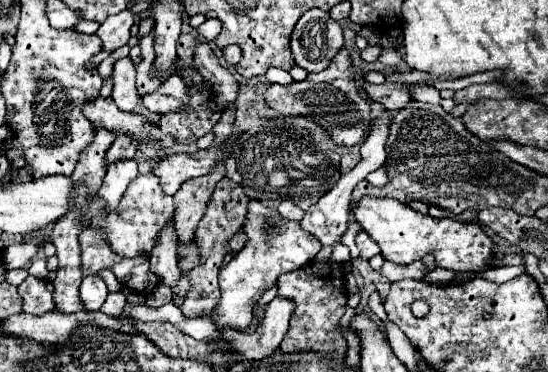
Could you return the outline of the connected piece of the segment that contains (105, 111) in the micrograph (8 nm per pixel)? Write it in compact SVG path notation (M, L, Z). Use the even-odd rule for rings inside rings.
M97 98L83 108L83 114L91 124L107 128L113 136L135 136L139 140L139 154L149 160L159 160L159 156L169 154L175 146L175 138L163 136L161 128L143 114L123 112L115 106L111 98Z

